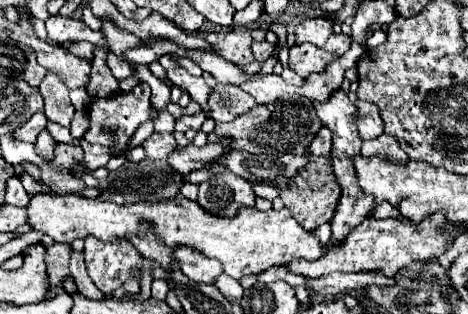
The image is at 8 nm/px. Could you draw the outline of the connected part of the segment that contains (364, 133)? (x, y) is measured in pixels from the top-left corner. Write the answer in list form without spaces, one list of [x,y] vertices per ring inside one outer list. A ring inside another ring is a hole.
[[[356,101],[358,107],[358,117],[356,117],[356,125],[358,125],[358,133],[362,139],[376,139],[384,133],[384,123],[380,119],[380,113],[376,109],[376,105],[368,103],[368,101]]]

